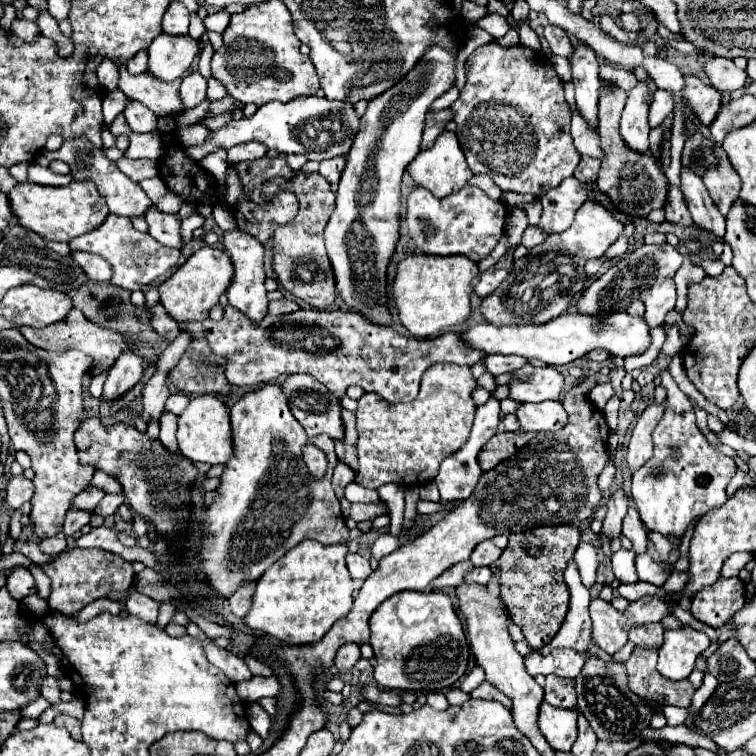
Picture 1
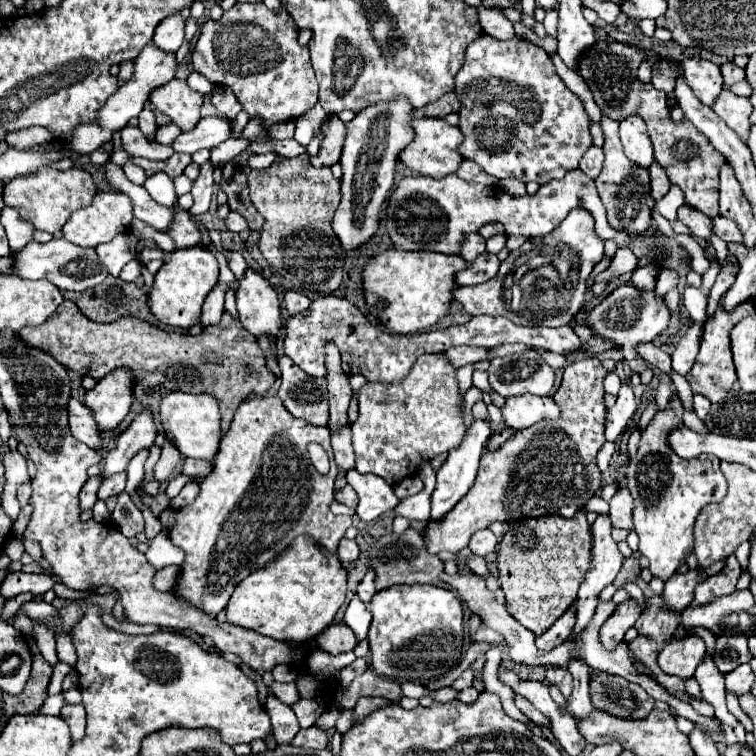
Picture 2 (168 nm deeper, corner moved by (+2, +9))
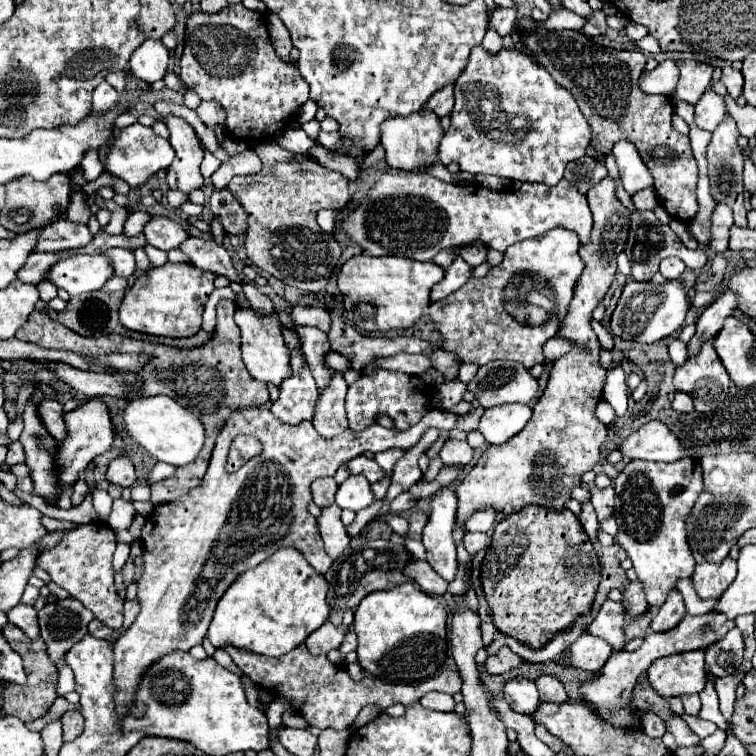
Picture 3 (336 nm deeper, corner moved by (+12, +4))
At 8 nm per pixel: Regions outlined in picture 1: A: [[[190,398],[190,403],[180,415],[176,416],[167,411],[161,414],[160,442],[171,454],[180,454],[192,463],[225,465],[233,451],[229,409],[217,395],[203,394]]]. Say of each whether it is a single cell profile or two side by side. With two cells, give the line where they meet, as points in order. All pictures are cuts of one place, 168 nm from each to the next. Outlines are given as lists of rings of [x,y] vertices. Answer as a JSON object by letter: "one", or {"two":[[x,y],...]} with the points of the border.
{"A":{"two":[[177,416],[174,434],[180,453]]}}

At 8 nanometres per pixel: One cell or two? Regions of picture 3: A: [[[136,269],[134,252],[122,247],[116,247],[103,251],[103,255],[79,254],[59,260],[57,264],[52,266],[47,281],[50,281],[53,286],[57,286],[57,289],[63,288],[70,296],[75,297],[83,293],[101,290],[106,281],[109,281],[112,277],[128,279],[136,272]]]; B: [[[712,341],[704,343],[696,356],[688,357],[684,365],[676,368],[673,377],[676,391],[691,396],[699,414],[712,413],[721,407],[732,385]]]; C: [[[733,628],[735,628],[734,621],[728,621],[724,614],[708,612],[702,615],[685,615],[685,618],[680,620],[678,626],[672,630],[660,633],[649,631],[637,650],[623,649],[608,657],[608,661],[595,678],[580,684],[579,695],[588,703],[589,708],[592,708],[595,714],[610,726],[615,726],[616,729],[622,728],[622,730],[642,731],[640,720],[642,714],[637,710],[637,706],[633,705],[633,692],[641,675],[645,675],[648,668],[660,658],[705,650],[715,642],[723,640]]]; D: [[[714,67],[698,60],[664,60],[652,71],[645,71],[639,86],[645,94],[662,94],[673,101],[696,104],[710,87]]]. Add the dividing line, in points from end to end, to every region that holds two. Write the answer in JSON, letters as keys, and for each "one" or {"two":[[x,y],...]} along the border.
{"A":{"two":[[103,255],[111,262],[112,272],[115,276]]},"B":"one","C":"one","D":{"two":[[676,61],[678,78],[671,91],[671,96]]}}

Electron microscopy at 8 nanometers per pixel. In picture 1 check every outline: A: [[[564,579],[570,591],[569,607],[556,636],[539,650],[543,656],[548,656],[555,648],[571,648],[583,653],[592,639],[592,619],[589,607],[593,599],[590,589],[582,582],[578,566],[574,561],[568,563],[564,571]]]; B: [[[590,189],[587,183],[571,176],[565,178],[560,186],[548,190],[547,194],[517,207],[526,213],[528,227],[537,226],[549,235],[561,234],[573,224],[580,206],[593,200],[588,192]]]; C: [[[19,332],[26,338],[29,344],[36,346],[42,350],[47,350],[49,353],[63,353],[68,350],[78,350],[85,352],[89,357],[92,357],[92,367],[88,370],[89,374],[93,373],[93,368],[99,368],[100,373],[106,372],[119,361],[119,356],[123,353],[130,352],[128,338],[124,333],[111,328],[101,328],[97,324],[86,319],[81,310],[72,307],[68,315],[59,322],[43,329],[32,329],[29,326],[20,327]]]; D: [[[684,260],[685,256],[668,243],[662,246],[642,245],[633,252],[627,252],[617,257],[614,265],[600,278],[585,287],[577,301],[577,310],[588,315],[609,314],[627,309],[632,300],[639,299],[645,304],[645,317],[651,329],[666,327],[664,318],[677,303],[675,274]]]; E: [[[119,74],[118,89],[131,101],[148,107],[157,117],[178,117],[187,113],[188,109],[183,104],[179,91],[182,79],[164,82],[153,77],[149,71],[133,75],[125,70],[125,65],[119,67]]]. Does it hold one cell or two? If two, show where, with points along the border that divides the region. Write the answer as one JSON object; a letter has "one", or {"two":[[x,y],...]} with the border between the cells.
{"A":"one","B":{"two":[[540,198],[542,209],[538,225]]},"C":"one","D":"one","E":"one"}

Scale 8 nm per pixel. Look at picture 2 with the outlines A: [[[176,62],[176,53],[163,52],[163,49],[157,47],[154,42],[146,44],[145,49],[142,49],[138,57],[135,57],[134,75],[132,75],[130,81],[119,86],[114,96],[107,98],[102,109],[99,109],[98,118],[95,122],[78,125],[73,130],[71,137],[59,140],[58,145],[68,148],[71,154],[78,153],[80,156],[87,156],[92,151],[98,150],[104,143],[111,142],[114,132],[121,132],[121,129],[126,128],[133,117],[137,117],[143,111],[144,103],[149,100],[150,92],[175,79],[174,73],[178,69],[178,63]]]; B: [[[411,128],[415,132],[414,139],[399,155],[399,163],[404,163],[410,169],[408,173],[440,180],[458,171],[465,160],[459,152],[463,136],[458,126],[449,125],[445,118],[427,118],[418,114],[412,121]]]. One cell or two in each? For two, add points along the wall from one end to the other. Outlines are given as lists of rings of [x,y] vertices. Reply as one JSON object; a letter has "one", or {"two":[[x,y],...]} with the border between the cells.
{"A":"one","B":"one"}

